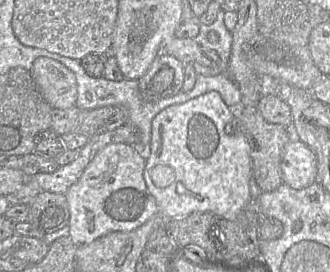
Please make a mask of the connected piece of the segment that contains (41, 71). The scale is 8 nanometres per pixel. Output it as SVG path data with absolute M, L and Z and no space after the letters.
M39 57L33 62L31 75L50 107L57 109L76 107L78 96L76 76L64 64L49 57Z

